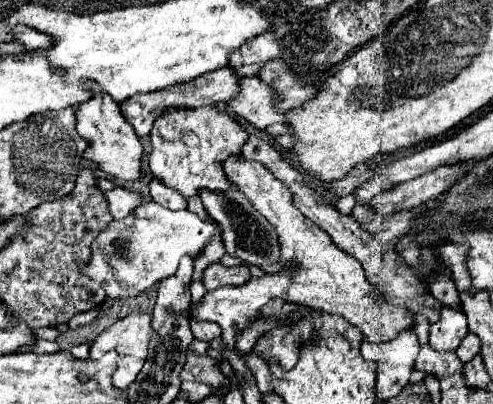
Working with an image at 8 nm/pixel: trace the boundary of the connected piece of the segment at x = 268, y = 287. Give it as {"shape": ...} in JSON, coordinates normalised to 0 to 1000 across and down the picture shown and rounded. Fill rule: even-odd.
{"shape":[[[462,391],[454,401],[454,426],[462,446],[499,480],[507,505],[540,545],[548,545],[556,569],[564,569],[564,649],[584,653],[564,678],[540,678],[535,688],[507,688],[499,703],[487,708],[438,713],[434,723],[418,723],[406,752],[385,752],[381,762],[385,792],[422,792],[438,797],[450,812],[450,837],[458,847],[458,866],[450,876],[467,891],[479,921],[507,926],[507,916],[495,906],[495,891],[487,886],[487,871],[475,861],[475,832],[523,787],[523,772],[535,752],[560,738],[665,777],[694,777],[710,802],[726,807],[734,817],[734,837],[751,847],[795,842],[807,822],[840,807],[840,787],[824,762],[803,762],[791,748],[763,748],[755,738],[755,723],[763,728],[763,718],[742,693],[734,653],[710,629],[682,614],[673,589],[596,510],[588,470],[568,446],[560,446],[552,426],[544,426],[523,401],[503,401],[495,391]]]}

